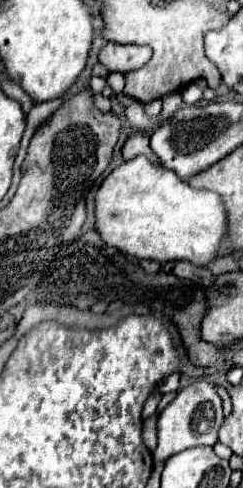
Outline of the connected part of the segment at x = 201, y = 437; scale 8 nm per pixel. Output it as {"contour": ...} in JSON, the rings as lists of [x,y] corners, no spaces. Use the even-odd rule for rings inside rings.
{"contour":[[[200,379],[184,389],[178,391],[174,401],[158,415],[158,447],[154,451],[154,461],[166,461],[168,457],[196,447],[196,445],[216,445],[218,441],[218,429],[224,421],[222,413],[222,399],[216,395],[214,387],[206,381]]]}

